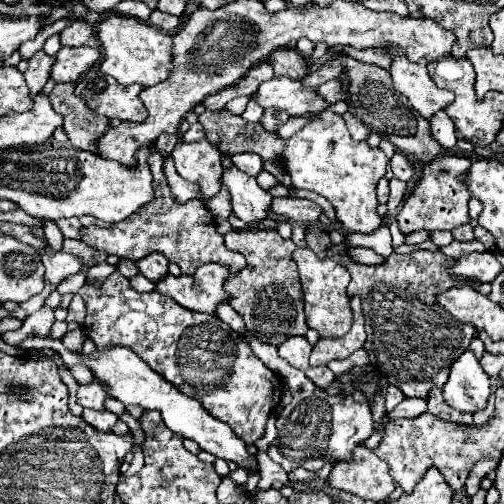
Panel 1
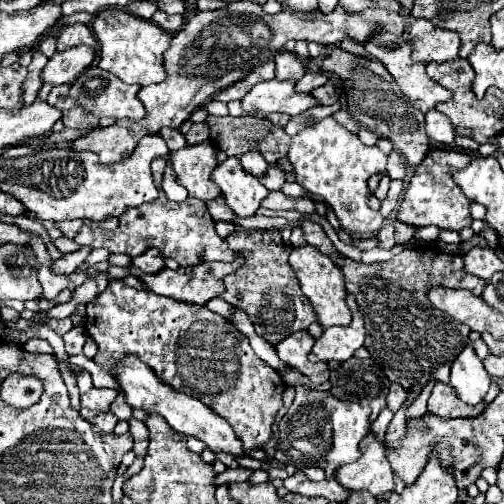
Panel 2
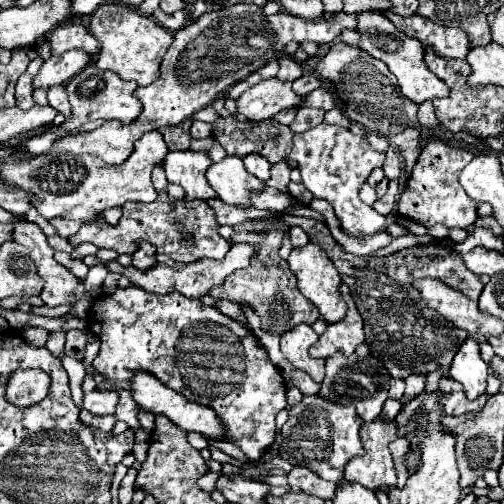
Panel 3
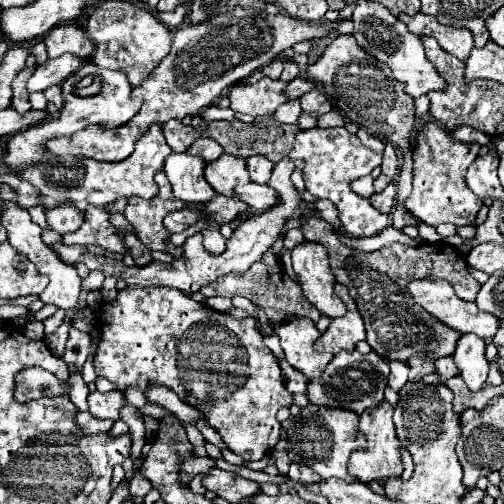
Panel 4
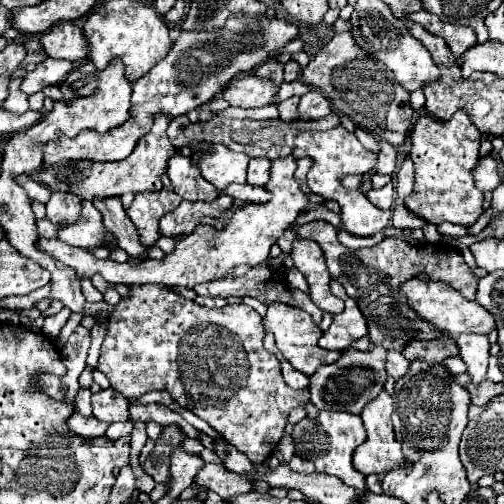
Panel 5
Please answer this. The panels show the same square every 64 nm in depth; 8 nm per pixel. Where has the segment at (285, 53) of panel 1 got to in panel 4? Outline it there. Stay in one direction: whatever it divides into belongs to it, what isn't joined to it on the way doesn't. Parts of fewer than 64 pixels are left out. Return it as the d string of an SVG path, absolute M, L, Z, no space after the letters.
M284 60L284 72L282 72L282 82L292 82L296 76L300 76L300 68L294 60Z

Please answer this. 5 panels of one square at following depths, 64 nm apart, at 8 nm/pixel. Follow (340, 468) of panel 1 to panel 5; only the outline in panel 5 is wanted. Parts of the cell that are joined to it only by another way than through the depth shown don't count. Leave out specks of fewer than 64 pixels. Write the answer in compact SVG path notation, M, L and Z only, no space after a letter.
M382 390L382 392L376 396L376 400L372 400L370 404L364 406L364 410L362 410L362 414L360 414L368 438L366 438L364 444L360 444L360 446L354 450L354 468L358 468L358 472L362 472L364 476L368 476L368 474L372 474L372 472L374 472L374 474L386 474L388 470L400 466L402 460L404 460L404 454L402 454L402 450L400 450L400 442L396 442L394 432L392 432L392 420L390 420L392 412L394 412L392 396L390 396L386 390Z

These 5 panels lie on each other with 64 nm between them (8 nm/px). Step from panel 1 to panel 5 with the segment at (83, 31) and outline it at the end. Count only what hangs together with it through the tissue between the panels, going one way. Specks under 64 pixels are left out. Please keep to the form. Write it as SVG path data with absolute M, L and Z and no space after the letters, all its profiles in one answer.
M74 22L54 24L40 36L40 42L50 58L80 62L88 56L88 42L84 40L82 28Z

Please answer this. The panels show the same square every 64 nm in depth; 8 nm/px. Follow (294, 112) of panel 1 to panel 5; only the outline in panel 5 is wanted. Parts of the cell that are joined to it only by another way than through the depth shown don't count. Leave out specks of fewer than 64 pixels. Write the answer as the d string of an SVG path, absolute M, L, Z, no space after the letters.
M248 72L248 74L238 74L228 84L224 84L222 98L230 102L230 106L258 108L272 104L272 96L276 92L278 86L274 86L270 78L260 78L254 72Z

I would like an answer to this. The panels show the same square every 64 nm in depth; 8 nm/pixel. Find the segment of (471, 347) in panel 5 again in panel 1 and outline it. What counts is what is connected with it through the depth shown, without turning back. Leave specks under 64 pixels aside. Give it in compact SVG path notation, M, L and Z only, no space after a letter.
M468 348L450 368L450 378L444 384L444 398L462 412L476 412L486 406L490 394L490 376Z

